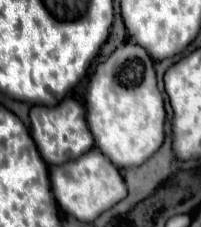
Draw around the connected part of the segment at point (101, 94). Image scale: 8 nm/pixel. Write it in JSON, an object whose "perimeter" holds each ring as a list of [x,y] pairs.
{"perimeter":[[[122,43],[106,63],[96,67],[88,83],[86,119],[94,135],[94,145],[118,169],[138,167],[164,143],[164,99],[156,87],[154,61],[140,45]]]}

